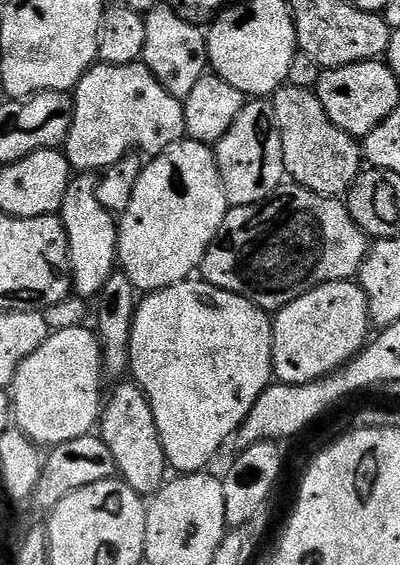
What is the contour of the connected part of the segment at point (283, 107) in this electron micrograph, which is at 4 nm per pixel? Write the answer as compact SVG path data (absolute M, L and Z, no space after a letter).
M288 83L276 91L270 102L277 115L277 127L281 131L286 176L294 184L322 197L342 198L359 178L365 161L360 142L341 131L341 127L337 127L333 119L325 115L325 107L321 107L318 92Z

